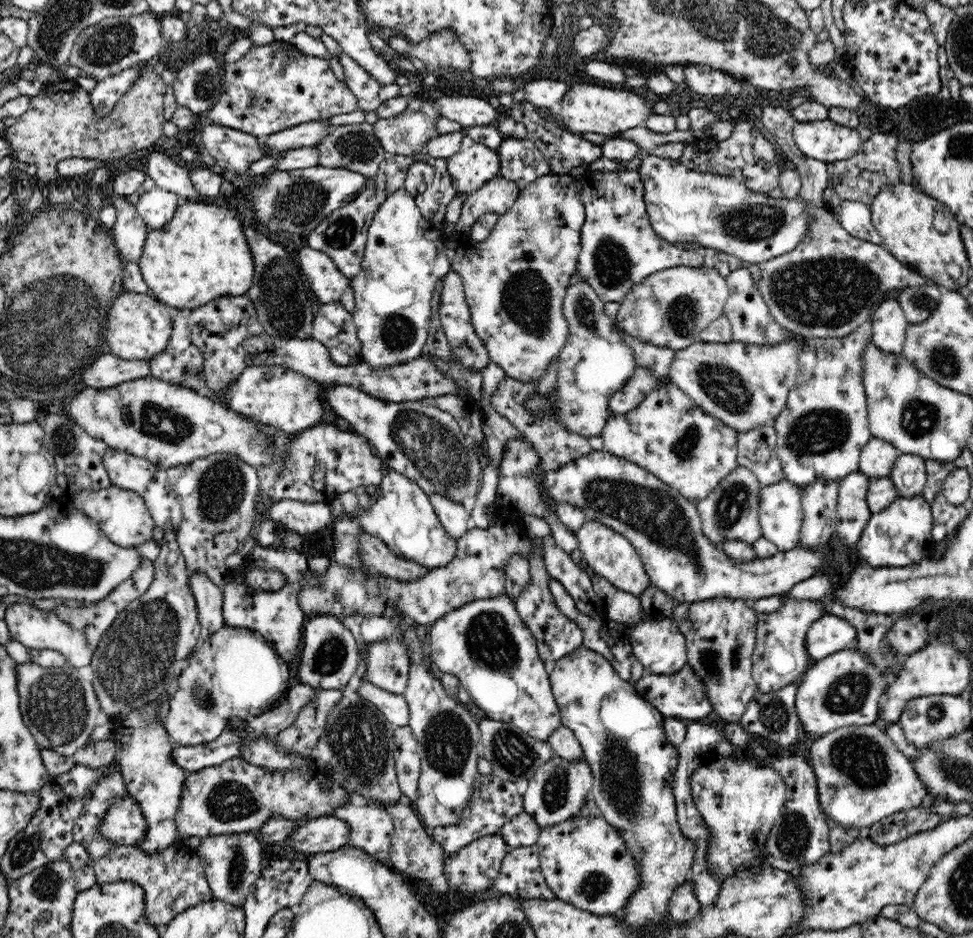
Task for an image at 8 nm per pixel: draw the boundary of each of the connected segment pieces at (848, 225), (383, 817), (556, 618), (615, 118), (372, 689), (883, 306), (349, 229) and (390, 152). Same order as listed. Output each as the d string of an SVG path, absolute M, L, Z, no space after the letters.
M841 200L837 213L840 225L850 236L877 245L883 245L882 237L870 221L870 209L863 202Z
M349 801L334 808L332 814L350 825L349 844L361 848L382 863L388 863L394 823L382 807L355 806Z
M542 554L530 558L529 564L531 583L526 585L517 596L515 607L522 623L532 633L532 639L534 639L536 649L538 649L538 657L544 661L547 671L552 672L554 660L560 660L562 656L574 652L574 649L582 645L582 631L574 621L558 611L554 597L550 593L550 587L548 587L548 580L551 580L551 578L546 572Z
M578 84L568 88L566 95L556 107L567 128L574 133L595 132L610 137L644 125L650 114L644 99L632 91L610 86Z
M366 681L361 683L359 690L360 697L378 707L392 725L399 727L409 724L409 704L403 694L385 692Z
M894 295L884 299L870 316L871 343L888 355L900 355L909 322Z
M371 183L365 186L344 206L326 214L316 228L304 234L307 246L323 252L334 261L334 266L352 280L361 270L364 246L366 246L367 229L370 227L372 217L379 204L387 196L386 191L376 188Z
M410 99L404 112L392 118L378 119L372 128L387 156L410 156L426 152L427 142L439 135L436 128L439 116L432 104Z

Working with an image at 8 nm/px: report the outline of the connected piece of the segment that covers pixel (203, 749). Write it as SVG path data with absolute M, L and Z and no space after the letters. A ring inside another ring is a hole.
M223 732L212 742L191 747L172 746L170 757L186 772L197 771L208 766L216 766L226 760L238 757L240 741L238 733Z

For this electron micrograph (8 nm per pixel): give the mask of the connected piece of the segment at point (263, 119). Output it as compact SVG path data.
M275 40L272 44L262 46L252 43L250 50L240 60L226 63L222 67L224 72L222 96L206 112L207 117L214 124L254 134L261 140L304 122L327 120L338 114L348 114L361 109L357 96L348 89L344 80L336 79L339 71L332 62L308 56L291 42Z

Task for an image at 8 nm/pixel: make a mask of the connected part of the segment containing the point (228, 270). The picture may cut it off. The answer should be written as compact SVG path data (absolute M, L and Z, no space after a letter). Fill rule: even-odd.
M181 200L174 213L174 218L160 230L148 233L139 267L145 283L151 290L151 295L165 305L179 310L204 306L218 296L246 295L250 290L255 273L254 258L248 246L248 240L242 232L240 220L228 210L212 204L196 204L196 201Z

